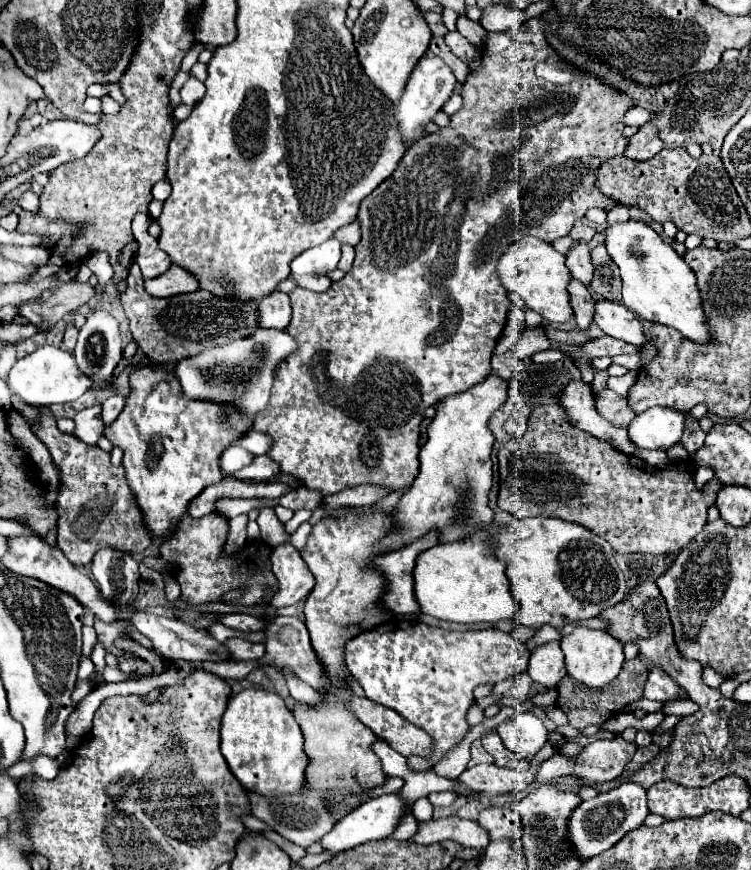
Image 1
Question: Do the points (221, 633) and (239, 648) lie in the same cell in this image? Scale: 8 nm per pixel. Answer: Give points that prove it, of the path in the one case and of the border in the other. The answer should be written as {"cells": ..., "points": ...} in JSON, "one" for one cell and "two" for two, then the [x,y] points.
{"cells":"two","points":[[223,643],[225,643],[228,639],[232,639],[232,637],[240,637],[241,639],[247,639],[248,641],[252,641],[253,643],[260,643]]}

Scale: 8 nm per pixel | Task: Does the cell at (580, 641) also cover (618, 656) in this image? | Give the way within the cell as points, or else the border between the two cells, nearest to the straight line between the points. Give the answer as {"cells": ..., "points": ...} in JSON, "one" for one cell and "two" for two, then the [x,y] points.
{"cells":"one","points":[[616,647]]}

